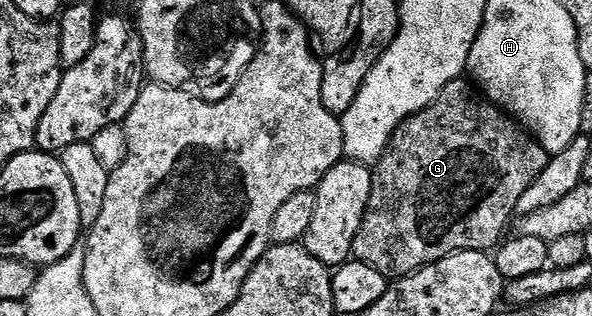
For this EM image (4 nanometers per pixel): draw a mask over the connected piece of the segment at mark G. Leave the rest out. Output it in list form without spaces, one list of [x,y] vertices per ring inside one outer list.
[[[459,78],[448,82],[448,86],[444,86],[444,90],[440,90],[440,94],[427,108],[420,110],[415,116],[407,118],[394,131],[394,136],[390,140],[389,146],[386,147],[385,154],[382,155],[381,160],[377,161],[372,172],[374,185],[364,214],[364,222],[356,234],[353,259],[372,266],[372,270],[380,270],[380,274],[384,274],[388,278],[401,278],[411,276],[424,266],[445,256],[451,256],[453,252],[489,253],[503,239],[502,231],[509,226],[510,219],[512,219],[511,224],[515,219],[518,203],[524,190],[528,190],[528,186],[532,186],[532,182],[536,182],[536,178],[540,178],[540,170],[544,170],[544,166],[548,166],[550,157],[550,153],[544,150],[544,146],[540,146],[517,120],[507,116],[497,104],[491,104],[489,100],[483,98],[479,89],[469,79]]]

